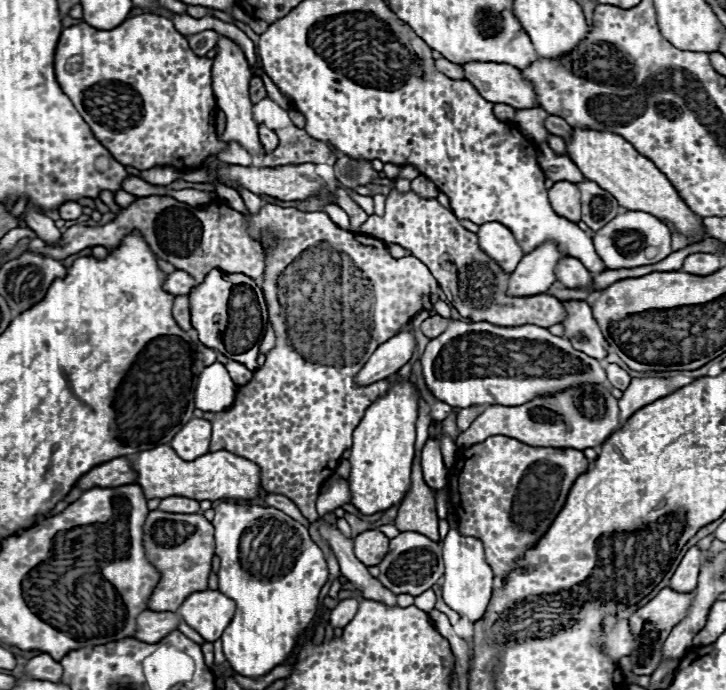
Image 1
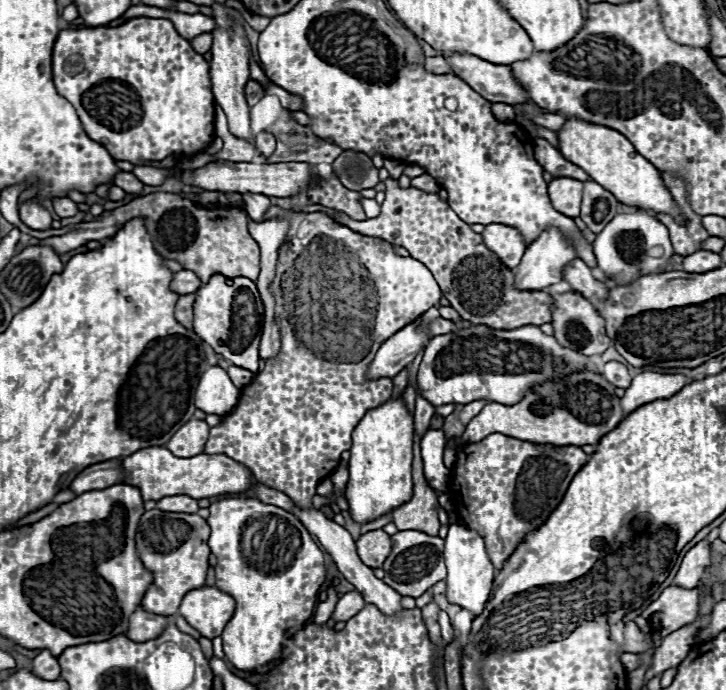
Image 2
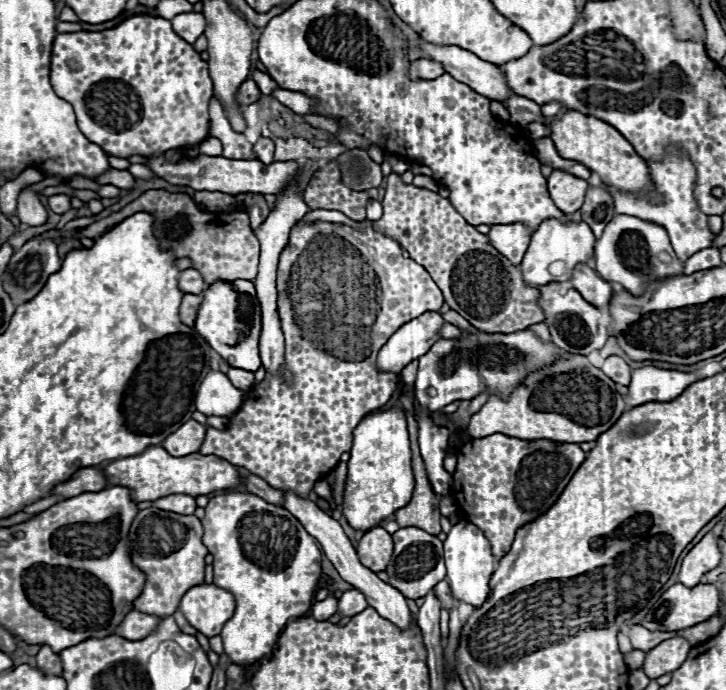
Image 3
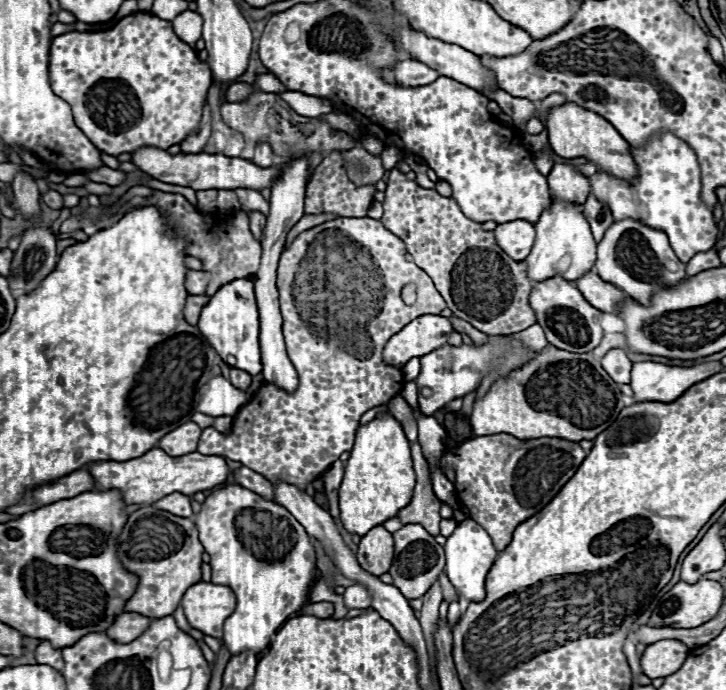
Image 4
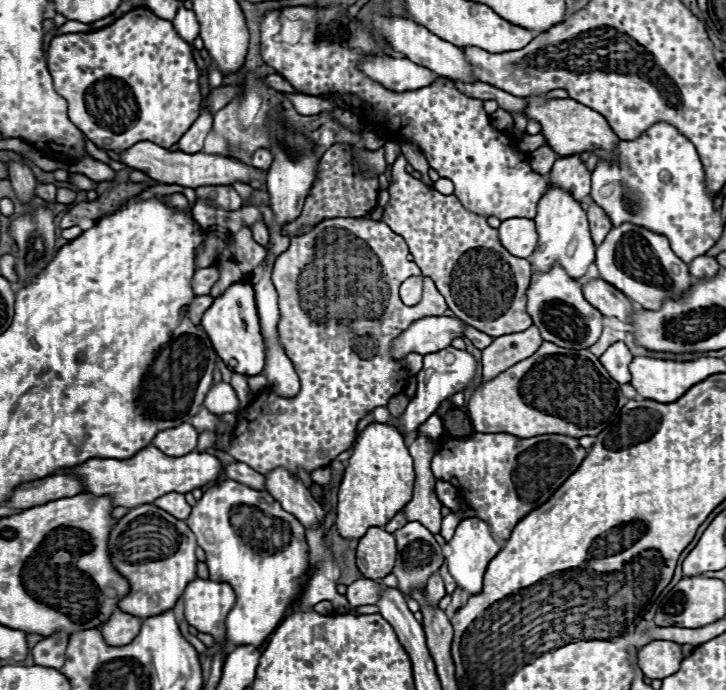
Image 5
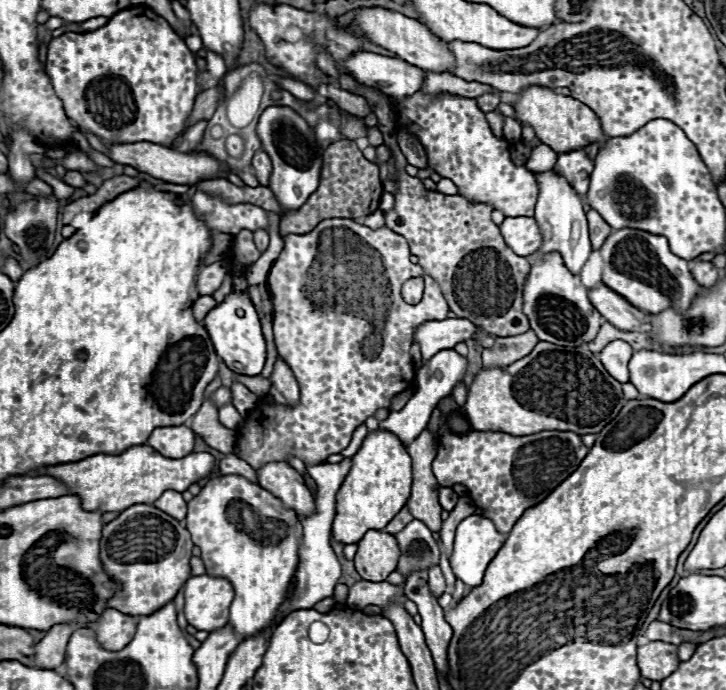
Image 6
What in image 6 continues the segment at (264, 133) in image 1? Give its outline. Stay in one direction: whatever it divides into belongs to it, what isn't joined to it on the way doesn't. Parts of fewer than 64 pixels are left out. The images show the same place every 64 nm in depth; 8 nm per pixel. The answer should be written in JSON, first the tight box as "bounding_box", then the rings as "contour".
{"bounding_box":[252,150,272,186],"contour":[[[258,150],[258,152],[254,154],[254,158],[252,158],[252,166],[254,166],[254,170],[256,170],[256,178],[260,180],[260,184],[266,186],[266,184],[268,184],[270,170],[272,170],[268,154],[266,154],[264,150]]]}

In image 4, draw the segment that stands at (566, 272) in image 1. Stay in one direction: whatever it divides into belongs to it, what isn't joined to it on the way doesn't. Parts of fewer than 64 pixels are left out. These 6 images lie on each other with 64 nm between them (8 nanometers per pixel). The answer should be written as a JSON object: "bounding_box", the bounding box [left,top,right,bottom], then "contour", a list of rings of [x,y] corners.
{"bounding_box":[576,272,624,314],"contour":[[[586,272],[576,280],[578,290],[584,294],[584,298],[602,312],[618,314],[618,302],[624,298],[624,292],[612,286],[610,282],[604,282],[598,274]]]}

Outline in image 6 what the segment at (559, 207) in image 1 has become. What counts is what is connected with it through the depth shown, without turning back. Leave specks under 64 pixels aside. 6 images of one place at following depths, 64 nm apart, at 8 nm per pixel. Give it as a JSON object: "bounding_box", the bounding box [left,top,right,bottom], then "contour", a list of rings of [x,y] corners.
{"bounding_box":[554,150,594,196],"contour":[[[572,150],[558,156],[558,162],[554,166],[556,174],[564,176],[568,184],[576,190],[576,194],[584,196],[588,192],[590,174],[592,174],[594,162],[586,156],[584,150]]]}

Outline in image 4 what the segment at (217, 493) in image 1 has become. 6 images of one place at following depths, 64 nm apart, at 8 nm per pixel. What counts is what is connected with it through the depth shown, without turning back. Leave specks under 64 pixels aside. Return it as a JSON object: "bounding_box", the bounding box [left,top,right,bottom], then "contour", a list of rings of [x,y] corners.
{"bounding_box":[86,448,230,504],"contour":[[[152,448],[140,458],[116,462],[92,462],[86,466],[96,480],[98,490],[120,490],[126,504],[152,504],[172,492],[194,496],[196,492],[206,492],[228,482],[230,468],[222,456],[204,456],[198,452],[186,456],[168,456],[160,448]]]}

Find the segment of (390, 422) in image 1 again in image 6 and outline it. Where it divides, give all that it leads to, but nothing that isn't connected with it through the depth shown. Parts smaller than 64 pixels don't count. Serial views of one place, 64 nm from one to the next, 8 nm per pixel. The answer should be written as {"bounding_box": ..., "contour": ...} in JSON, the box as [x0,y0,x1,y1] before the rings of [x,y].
{"bounding_box":[332,430,412,544],"contour":[[[370,430],[352,456],[352,466],[336,496],[332,534],[342,544],[356,544],[368,530],[382,530],[408,502],[412,488],[412,460],[406,446],[388,430]]]}

